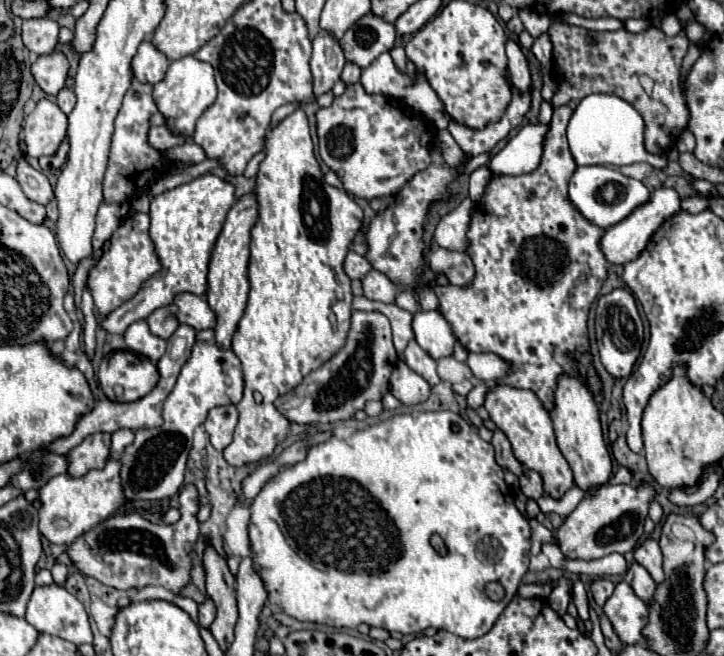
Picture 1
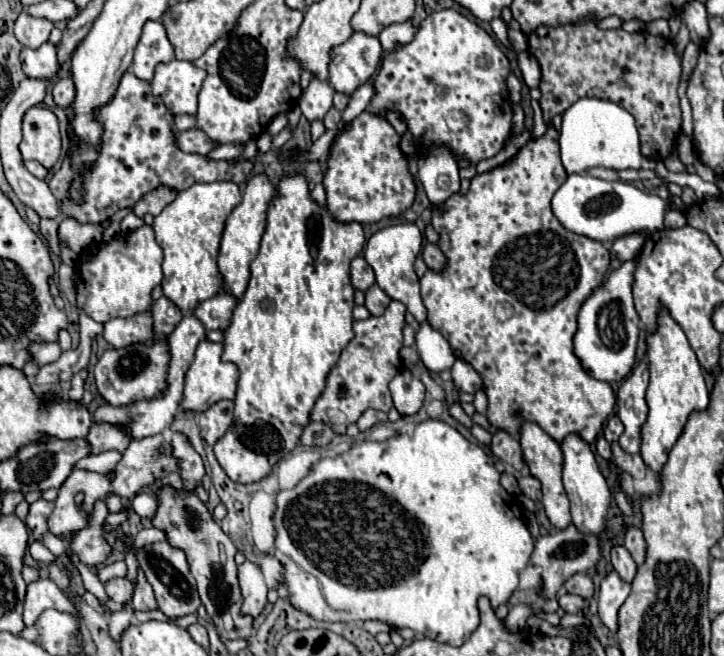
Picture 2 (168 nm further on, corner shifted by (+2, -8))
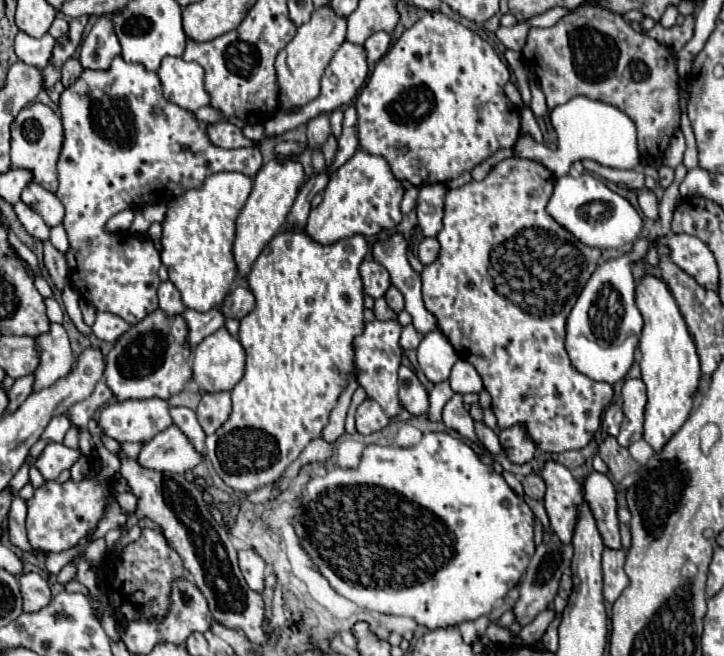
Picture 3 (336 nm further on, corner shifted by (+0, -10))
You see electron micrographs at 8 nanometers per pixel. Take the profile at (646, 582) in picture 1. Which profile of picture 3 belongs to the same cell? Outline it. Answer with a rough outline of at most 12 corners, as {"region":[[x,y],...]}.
{"region":[[600,472],[584,478],[584,500],[594,514],[604,544],[622,548],[616,494]]}

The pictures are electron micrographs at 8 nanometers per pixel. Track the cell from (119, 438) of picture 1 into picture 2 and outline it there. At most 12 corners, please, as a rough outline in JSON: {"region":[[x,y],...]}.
{"region":[[118,450],[86,456],[76,468],[92,472],[112,472],[120,462]]}

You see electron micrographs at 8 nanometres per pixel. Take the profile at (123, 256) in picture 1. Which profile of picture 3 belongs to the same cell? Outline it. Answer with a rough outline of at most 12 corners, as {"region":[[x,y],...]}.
{"region":[[114,56],[60,94],[56,196],[70,280],[138,324],[158,308],[150,238],[108,218],[254,178],[226,150]]}

